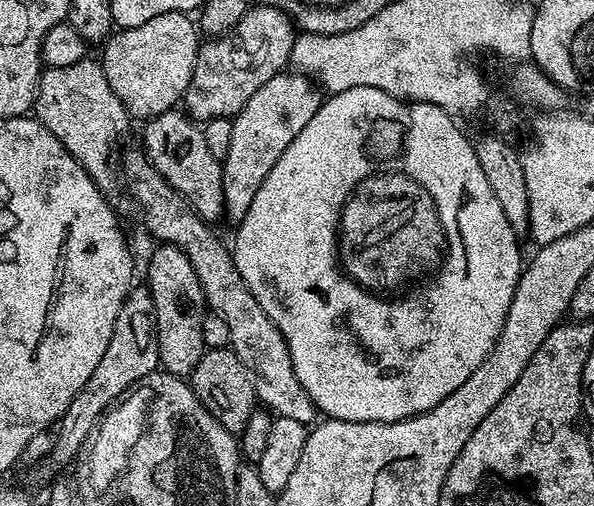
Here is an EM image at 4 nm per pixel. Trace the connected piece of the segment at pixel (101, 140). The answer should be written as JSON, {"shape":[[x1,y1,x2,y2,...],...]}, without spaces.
{"shape":[[88,58,81,62,73,62,73,66,44,67,39,78,39,90,35,94,34,119,44,124,51,133,69,150,69,154,93,178,93,182,103,193,112,194,121,188,121,164,115,156,115,147,123,140,127,132,129,113,127,108,113,94,113,86,109,86,109,78,105,78,105,70,98,59]]}

